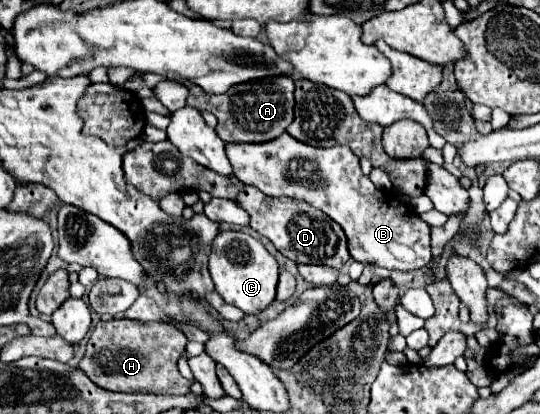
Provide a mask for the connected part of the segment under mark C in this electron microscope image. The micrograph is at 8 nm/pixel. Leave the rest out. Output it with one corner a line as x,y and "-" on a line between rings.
227,230
215,238
209,256
209,272
219,296
227,304
241,308
245,314
259,314
267,310
275,300
279,264
259,240
245,232

